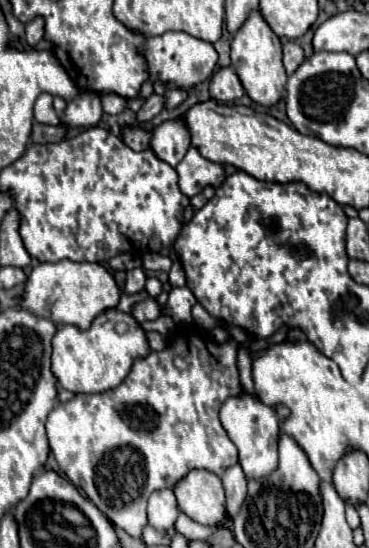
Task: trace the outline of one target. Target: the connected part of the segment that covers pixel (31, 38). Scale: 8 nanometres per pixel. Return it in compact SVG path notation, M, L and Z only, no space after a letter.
M37 16L25 24L25 40L31 48L43 40L43 34L45 34L45 20L41 16Z

